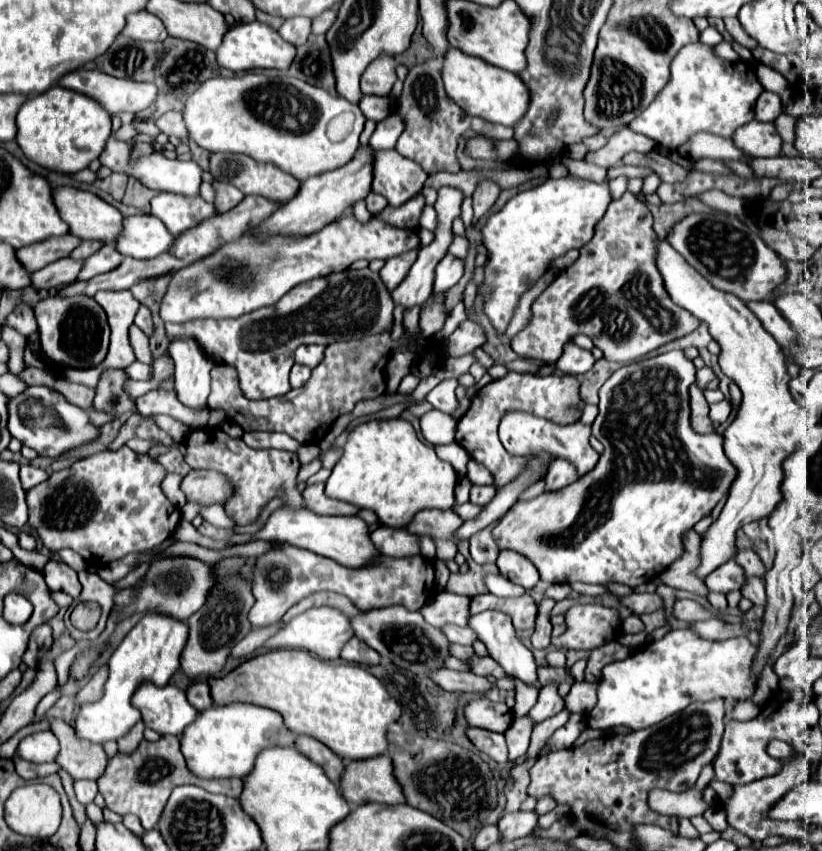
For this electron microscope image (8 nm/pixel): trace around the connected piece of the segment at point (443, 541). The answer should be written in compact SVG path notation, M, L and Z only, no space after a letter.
M426 509L414 517L414 521L406 527L410 533L426 535L436 541L436 559L434 563L435 582L443 590L450 576L446 562L458 553L458 545L454 543L454 533L460 529L464 519L454 511L438 511Z

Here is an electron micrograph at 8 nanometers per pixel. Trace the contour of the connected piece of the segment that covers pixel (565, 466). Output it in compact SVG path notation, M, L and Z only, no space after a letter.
M556 459L550 463L550 471L546 475L546 491L558 491L558 489L566 487L568 483L574 483L576 477L578 477L578 473L568 461Z

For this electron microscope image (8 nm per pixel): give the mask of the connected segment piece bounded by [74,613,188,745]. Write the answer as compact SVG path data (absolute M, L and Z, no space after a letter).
M164 613L144 615L132 627L132 631L122 639L122 643L114 649L114 653L108 659L110 675L108 675L108 681L104 687L106 691L104 691L102 699L98 703L80 707L76 723L74 723L78 737L102 745L104 741L110 741L110 739L116 741L130 727L134 727L134 723L140 719L140 711L136 707L132 707L132 703L130 703L132 693L146 679L158 687L166 685L168 679L172 677L172 673L180 669L180 653L186 645L186 639L188 639L186 621L172 619Z

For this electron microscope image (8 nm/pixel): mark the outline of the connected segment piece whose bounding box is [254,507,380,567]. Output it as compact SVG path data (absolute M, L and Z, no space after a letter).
M288 507L276 509L270 515L268 523L254 535L254 539L256 541L258 539L288 541L290 545L314 551L322 557L330 557L344 567L364 567L364 565L372 563L376 557L380 557L378 549L374 547L374 543L370 539L368 525L360 517L356 517L356 515L352 515L352 517L322 517L322 515L312 513L306 507L300 511L292 511Z

